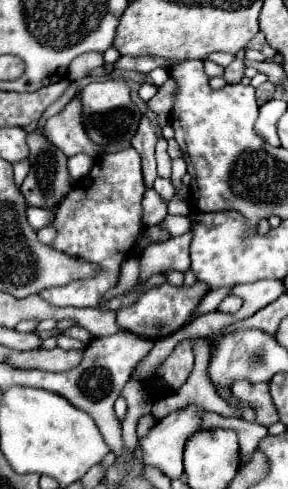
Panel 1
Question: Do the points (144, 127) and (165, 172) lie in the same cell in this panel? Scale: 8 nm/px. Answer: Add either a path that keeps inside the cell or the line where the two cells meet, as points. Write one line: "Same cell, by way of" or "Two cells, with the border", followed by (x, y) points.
Two cells, with the border (158, 139), (155, 152), (158, 177)

